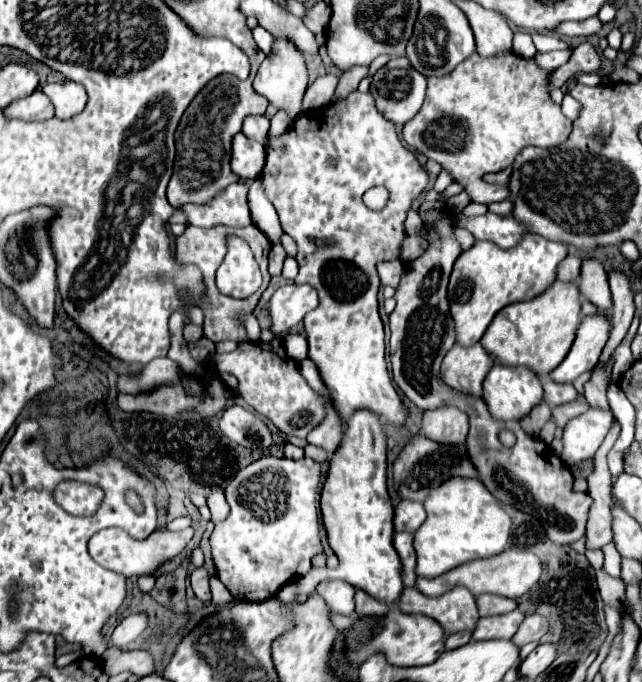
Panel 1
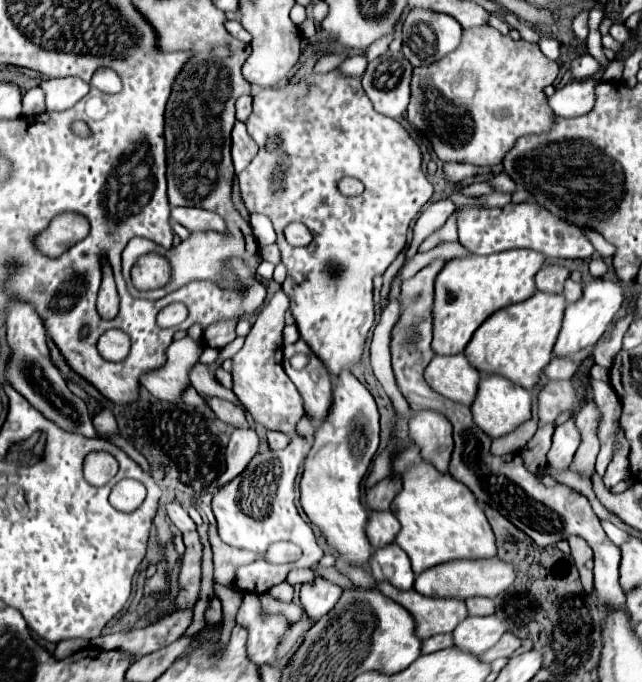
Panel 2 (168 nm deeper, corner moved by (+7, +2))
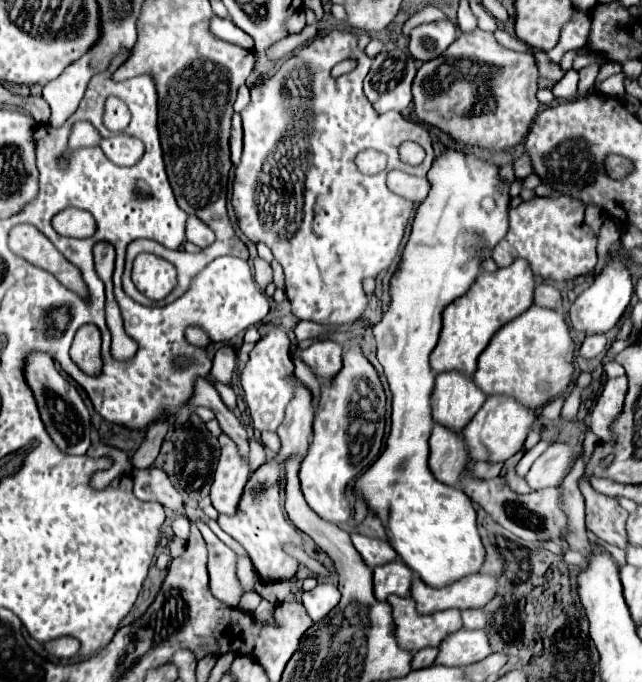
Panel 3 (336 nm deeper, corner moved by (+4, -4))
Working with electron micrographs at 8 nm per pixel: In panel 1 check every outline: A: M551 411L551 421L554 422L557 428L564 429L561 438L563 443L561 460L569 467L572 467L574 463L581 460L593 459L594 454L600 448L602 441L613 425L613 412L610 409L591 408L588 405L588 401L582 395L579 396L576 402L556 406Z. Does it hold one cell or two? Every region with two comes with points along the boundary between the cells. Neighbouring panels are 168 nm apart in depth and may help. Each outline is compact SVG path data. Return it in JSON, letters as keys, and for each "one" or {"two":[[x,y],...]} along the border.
{"A":{"two":[[590,408],[576,415],[563,428]]}}

